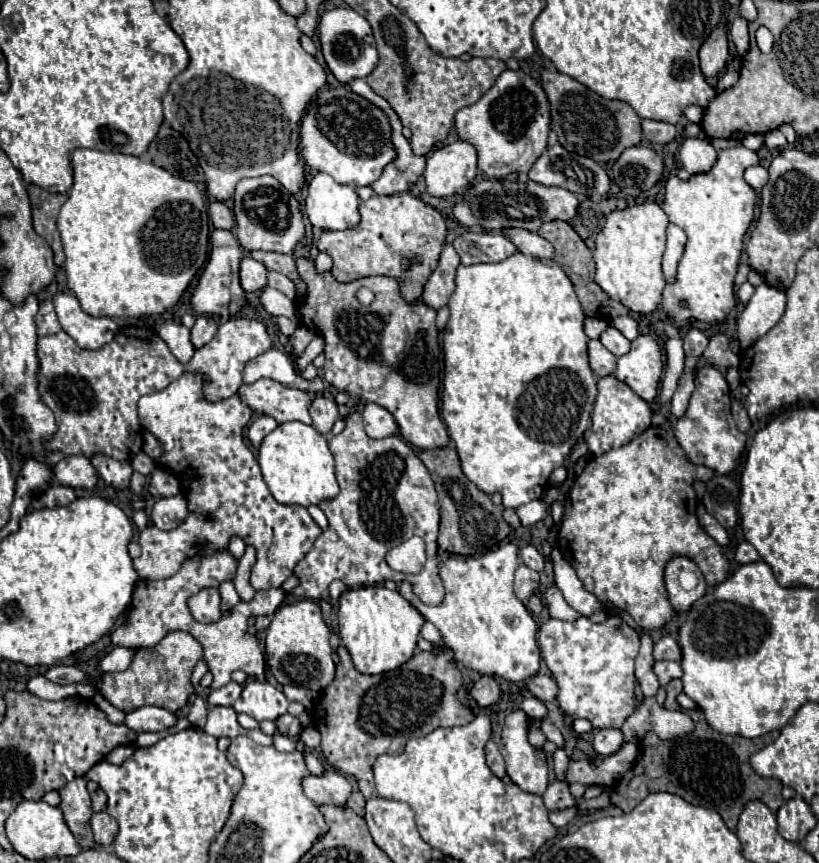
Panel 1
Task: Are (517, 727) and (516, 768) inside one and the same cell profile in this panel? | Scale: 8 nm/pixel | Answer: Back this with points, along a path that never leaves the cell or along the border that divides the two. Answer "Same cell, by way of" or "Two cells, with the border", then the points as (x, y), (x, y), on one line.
Same cell, by way of (517, 748)

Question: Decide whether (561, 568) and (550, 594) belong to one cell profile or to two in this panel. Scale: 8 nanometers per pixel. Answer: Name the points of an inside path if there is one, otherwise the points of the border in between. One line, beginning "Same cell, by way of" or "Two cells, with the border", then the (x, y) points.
Two cells, with the border (555, 584), (563, 593), (569, 606), (582, 613), (582, 616)

